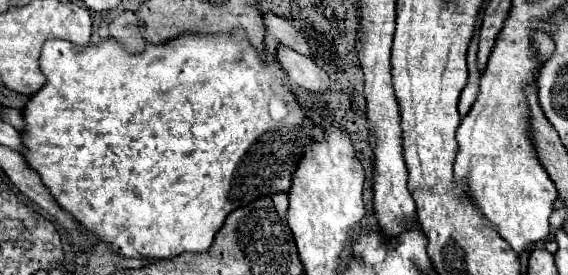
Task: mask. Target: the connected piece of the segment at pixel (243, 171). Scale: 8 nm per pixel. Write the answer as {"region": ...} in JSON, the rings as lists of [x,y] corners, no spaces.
{"region":[[[236,29],[234,33],[220,33],[220,35],[178,35],[176,39],[168,39],[164,43],[146,43],[142,53],[128,53],[122,43],[114,37],[102,39],[96,45],[78,47],[70,41],[56,41],[50,39],[42,47],[40,55],[40,69],[46,75],[46,85],[28,101],[24,109],[26,131],[22,135],[24,145],[28,149],[26,161],[28,165],[40,173],[44,185],[50,189],[54,199],[74,215],[74,219],[86,227],[86,231],[98,235],[102,241],[112,245],[112,251],[124,257],[150,257],[150,259],[168,259],[180,253],[202,253],[212,245],[216,231],[222,227],[228,213],[254,199],[262,199],[274,193],[288,193],[292,185],[292,175],[304,155],[304,149],[314,141],[308,113],[300,107],[294,93],[282,81],[282,67],[276,63],[276,55],[264,47],[264,55],[260,55],[244,31]]]}

